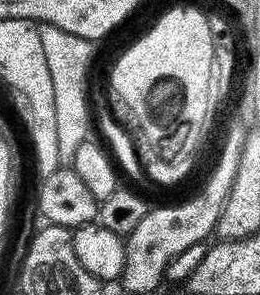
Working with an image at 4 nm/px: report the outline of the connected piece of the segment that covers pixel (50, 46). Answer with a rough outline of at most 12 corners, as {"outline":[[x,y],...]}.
{"outline":[[37,30],[52,74],[59,158],[91,135],[86,75],[95,45]]}

